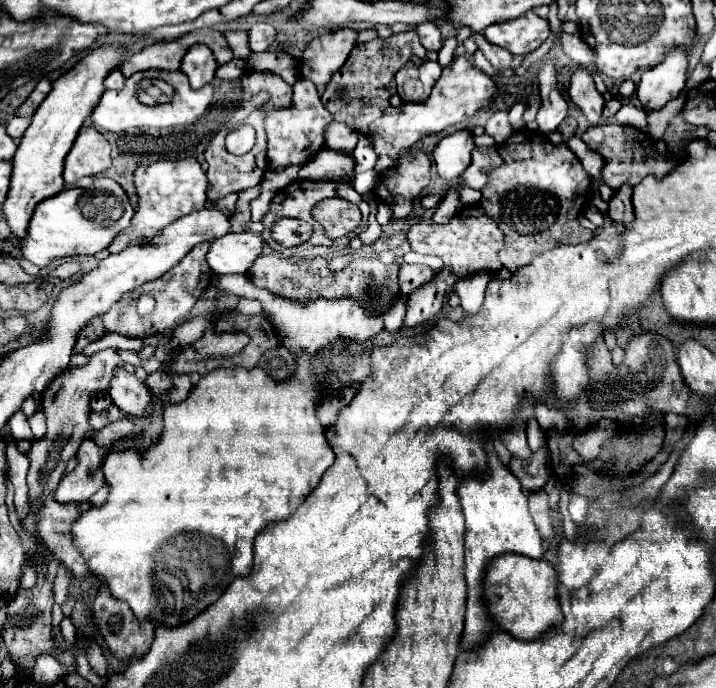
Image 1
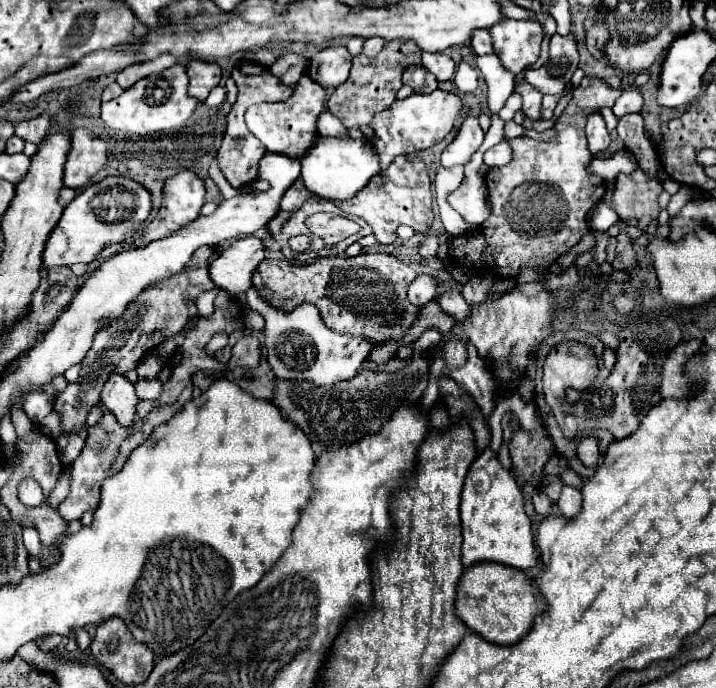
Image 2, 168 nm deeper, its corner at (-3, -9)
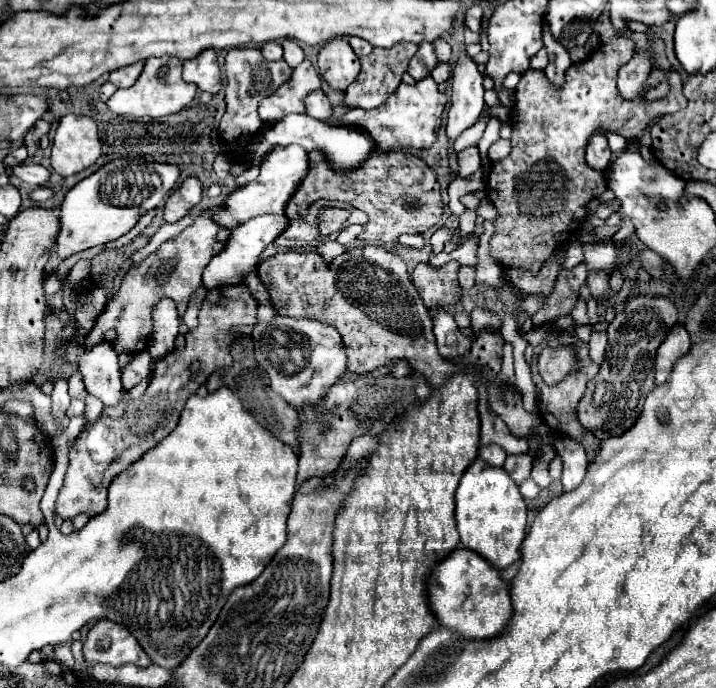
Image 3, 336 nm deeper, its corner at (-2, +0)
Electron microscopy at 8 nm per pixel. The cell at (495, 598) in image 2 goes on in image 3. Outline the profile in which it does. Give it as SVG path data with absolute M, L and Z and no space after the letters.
M456 548L430 574L430 608L442 626L454 628L462 632L462 636L478 640L494 638L506 628L506 622L510 622L512 616L510 584L502 580L498 568L486 564L474 550Z

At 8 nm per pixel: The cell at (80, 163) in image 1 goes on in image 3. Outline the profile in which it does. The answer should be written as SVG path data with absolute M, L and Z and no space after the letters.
M64 116L52 140L52 168L68 178L92 166L102 154L96 122L88 116Z

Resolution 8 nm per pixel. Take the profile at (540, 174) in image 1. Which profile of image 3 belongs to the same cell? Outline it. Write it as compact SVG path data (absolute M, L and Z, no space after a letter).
M612 38L610 44L600 46L594 54L590 54L584 62L572 64L566 70L566 82L556 88L552 86L542 70L528 70L522 74L516 86L516 106L512 110L512 152L492 164L488 172L488 200L498 210L498 218L494 220L496 232L490 240L490 254L506 268L522 268L532 274L538 274L540 266L548 256L552 256L558 248L562 248L574 234L576 226L588 216L586 204L600 196L606 190L604 172L596 172L584 160L586 142L596 130L616 130L626 136L626 140L638 140L646 126L656 118L670 112L678 112L686 108L686 98L682 94L682 80L676 72L652 70L646 80L648 88L654 88L658 82L668 80L670 92L666 98L656 102L644 102L644 94L638 100L622 100L616 88L618 70L634 56L634 44L628 38Z

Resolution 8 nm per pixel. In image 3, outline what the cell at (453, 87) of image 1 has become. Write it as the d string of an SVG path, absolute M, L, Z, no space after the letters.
M428 76L426 80L420 80L416 84L400 84L386 100L386 104L374 108L374 110L348 110L342 118L342 124L354 124L364 128L372 140L376 142L376 148L380 152L390 152L400 148L430 148L436 140L438 128L442 124L442 112L446 108L446 94L438 90L436 82Z

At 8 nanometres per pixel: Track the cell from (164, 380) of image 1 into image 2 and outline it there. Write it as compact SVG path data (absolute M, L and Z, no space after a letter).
M137 379L135 389L141 399L149 399L149 401L155 401L161 393L161 385L157 379Z

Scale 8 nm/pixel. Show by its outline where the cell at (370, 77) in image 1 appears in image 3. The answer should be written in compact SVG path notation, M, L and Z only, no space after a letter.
M394 44L394 48L374 48L372 54L362 56L360 64L362 70L358 74L358 78L348 86L348 90L344 92L344 106L346 108L362 108L362 110L372 110L380 104L384 104L398 88L402 74L408 68L410 58L416 54L418 44Z

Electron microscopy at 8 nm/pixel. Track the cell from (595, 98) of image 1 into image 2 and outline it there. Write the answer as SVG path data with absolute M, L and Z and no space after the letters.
M593 113L589 119L587 119L587 127L585 127L585 133L587 133L587 147L591 151L591 155L599 155L603 153L609 143L611 143L611 137L609 137L609 131L605 129L605 121L599 113Z

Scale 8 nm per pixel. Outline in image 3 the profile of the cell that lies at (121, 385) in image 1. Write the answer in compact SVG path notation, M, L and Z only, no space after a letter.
M108 342L94 346L90 352L84 352L80 346L70 346L66 358L78 362L82 372L84 386L88 394L100 398L106 406L116 406L122 400L122 380L118 368L118 356Z

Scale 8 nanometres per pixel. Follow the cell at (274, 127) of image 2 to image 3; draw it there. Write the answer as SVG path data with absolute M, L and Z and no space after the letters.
M310 60L294 68L292 78L282 84L274 94L266 96L258 106L258 116L266 126L280 122L288 114L306 114L304 98L322 88L322 80Z

